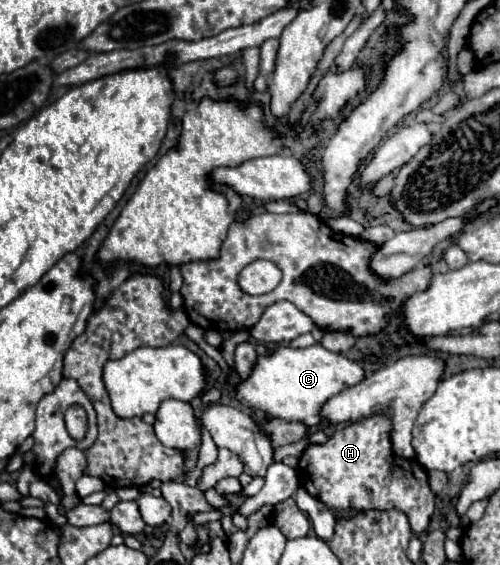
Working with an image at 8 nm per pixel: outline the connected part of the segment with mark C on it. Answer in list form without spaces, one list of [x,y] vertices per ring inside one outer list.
[[[320,343],[294,349],[288,345],[274,347],[270,355],[260,355],[252,375],[236,387],[236,397],[242,405],[264,411],[270,417],[278,417],[284,421],[298,421],[306,427],[328,427],[326,419],[320,415],[324,403],[346,387],[352,387],[364,379],[364,369],[360,363],[346,359],[340,353],[332,353],[324,349]]]

